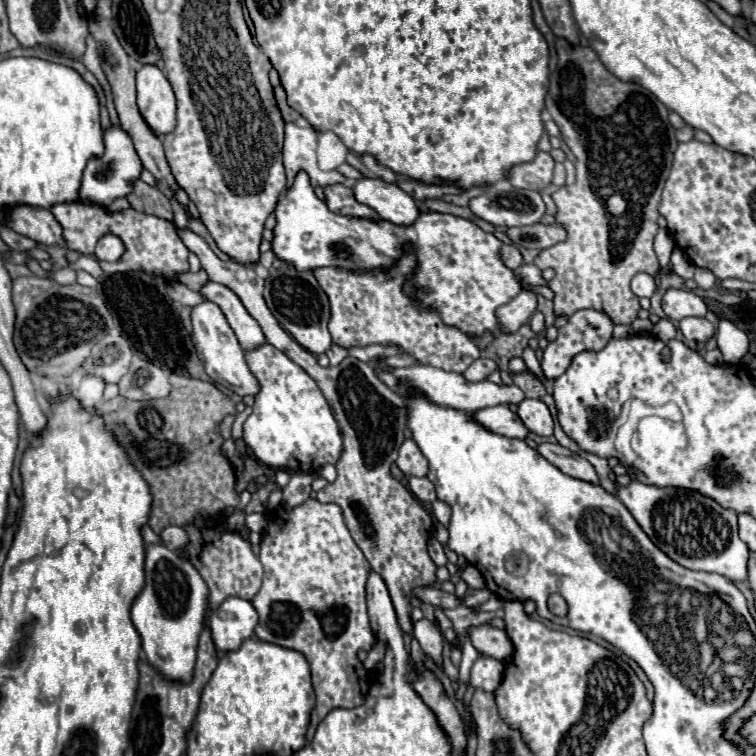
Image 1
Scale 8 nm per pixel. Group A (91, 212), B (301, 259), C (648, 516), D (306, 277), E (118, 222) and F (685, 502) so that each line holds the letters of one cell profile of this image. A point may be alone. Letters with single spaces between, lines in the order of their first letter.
A E
B
C F
D

